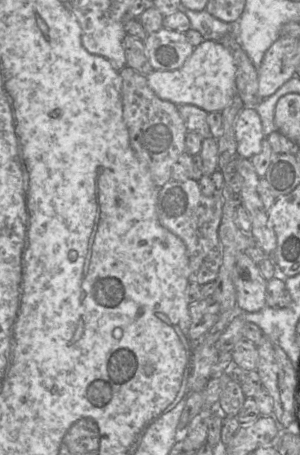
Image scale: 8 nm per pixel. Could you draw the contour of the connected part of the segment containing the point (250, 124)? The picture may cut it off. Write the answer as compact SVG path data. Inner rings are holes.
M244 106L235 121L237 155L250 159L261 152L264 134L254 106Z

